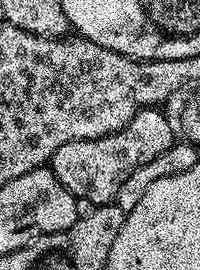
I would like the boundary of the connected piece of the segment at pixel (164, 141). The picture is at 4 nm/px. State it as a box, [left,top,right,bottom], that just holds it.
[51,109,175,207]

